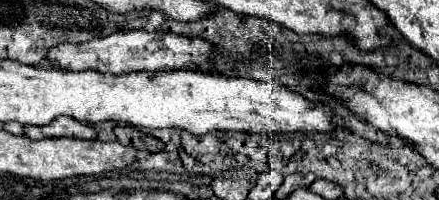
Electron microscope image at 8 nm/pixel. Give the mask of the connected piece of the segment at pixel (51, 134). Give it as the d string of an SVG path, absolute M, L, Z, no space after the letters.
M58 118L46 126L26 126L26 136L32 140L60 138L60 136L72 136L72 138L84 138L84 140L96 140L98 138L98 134L92 126L82 124L74 118Z

